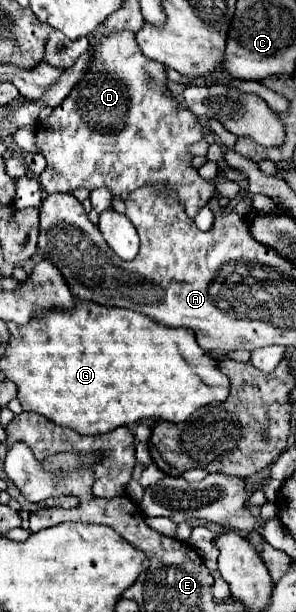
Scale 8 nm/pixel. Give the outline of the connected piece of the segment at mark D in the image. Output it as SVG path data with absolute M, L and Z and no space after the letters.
M131 31L105 35L99 41L97 53L93 55L93 65L87 69L85 77L75 85L69 97L53 109L53 113L37 125L35 147L47 161L41 173L41 185L45 193L69 193L73 189L99 189L109 187L113 195L127 199L127 195L143 185L169 185L185 205L189 217L195 217L203 205L217 193L215 181L205 181L199 177L197 169L191 165L193 155L189 147L203 141L205 129L199 125L197 117L185 109L167 89L165 67L149 57L145 57Z

